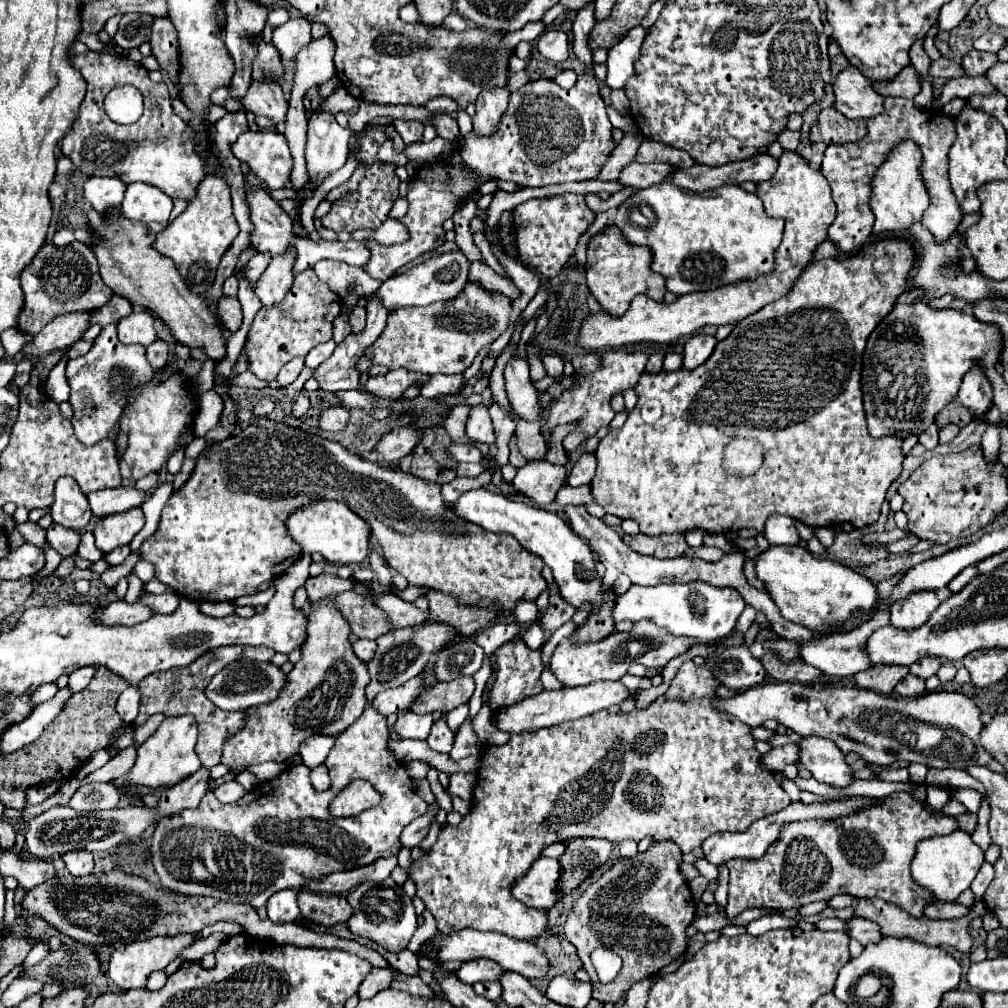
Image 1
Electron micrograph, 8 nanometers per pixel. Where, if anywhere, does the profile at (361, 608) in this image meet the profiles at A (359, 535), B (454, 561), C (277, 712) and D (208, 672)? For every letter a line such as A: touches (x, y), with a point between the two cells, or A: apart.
A: apart
B: apart
C: touches (342, 614)
D: apart

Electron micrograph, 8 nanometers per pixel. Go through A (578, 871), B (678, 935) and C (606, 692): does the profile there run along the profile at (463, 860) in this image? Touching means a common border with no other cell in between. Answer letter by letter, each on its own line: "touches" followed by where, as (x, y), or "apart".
A: touches (591, 837)
B: touches (670, 840)
C: touches (558, 723)

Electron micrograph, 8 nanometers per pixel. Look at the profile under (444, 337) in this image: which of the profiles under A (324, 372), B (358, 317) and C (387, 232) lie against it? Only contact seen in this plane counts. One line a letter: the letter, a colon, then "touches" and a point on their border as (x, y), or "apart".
A: touches (373, 344)
B: apart
C: apart

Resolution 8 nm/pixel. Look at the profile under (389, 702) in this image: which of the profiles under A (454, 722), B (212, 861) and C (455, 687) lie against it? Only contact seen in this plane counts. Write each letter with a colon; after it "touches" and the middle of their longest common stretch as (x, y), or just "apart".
A: apart
B: touches (378, 711)
C: touches (416, 699)

